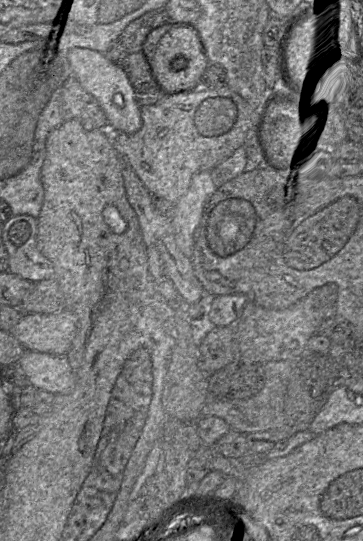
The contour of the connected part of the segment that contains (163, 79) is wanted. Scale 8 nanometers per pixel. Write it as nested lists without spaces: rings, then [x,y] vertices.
[[[172,25],[160,39],[155,53],[148,61],[153,78],[167,94],[180,93],[201,87],[208,65],[208,59],[197,30],[186,25]]]

